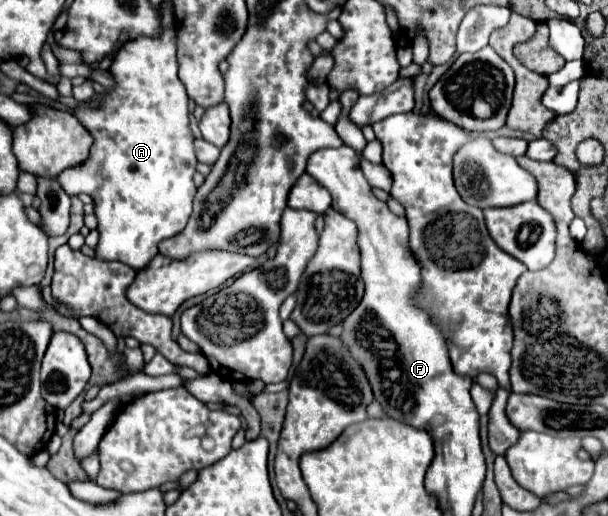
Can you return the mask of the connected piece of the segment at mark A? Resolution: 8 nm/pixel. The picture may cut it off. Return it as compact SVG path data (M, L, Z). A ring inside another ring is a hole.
M160 24L160 38L136 38L136 42L126 42L114 56L108 72L112 74L114 84L106 88L106 94L94 94L86 102L96 102L96 106L74 108L74 116L94 136L90 158L86 158L80 166L64 170L58 176L58 182L70 196L80 192L92 196L100 232L96 258L104 262L120 260L140 270L152 256L156 256L156 244L160 240L176 236L184 230L192 214L192 200L196 196L192 176L196 174L198 158L194 152L194 134L188 118L188 94L178 78L176 26L166 28Z

